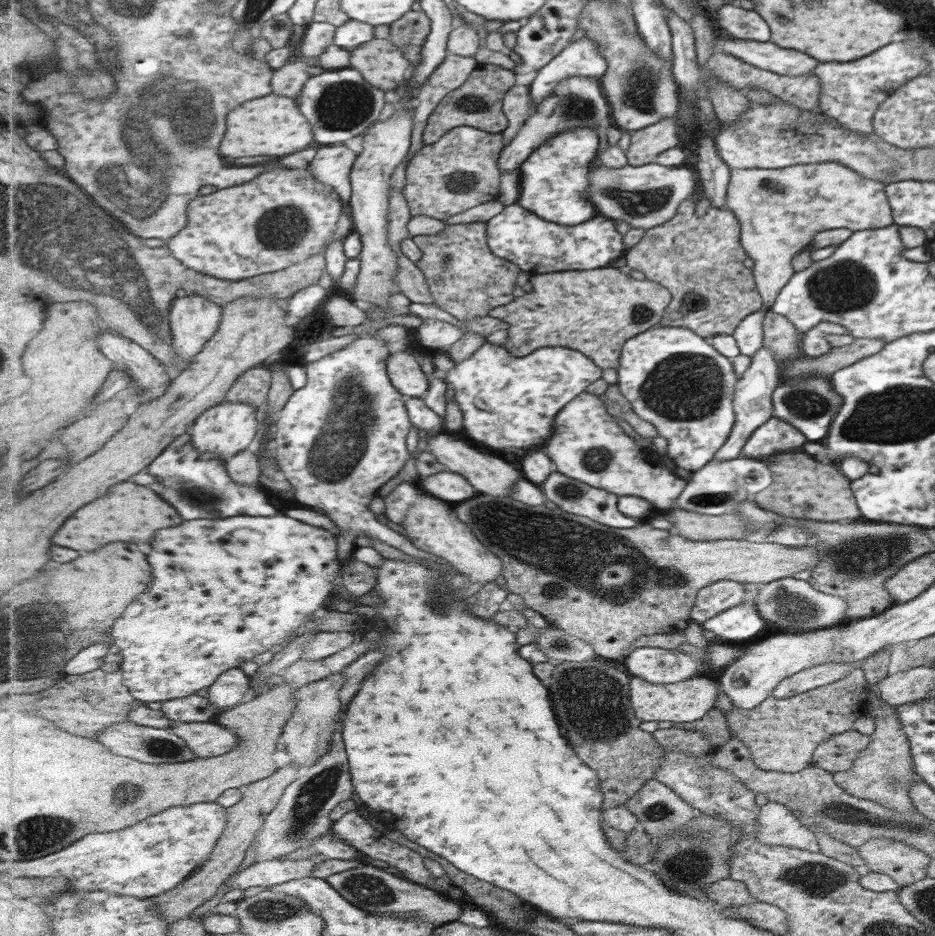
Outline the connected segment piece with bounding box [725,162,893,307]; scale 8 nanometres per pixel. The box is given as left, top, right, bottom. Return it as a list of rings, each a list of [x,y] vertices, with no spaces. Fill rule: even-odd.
[[[816,162],[815,164],[795,164],[793,166],[786,166],[785,168],[746,168],[746,169],[731,169],[729,170],[730,179],[726,188],[726,205],[725,207],[730,210],[738,219],[738,223],[741,226],[741,241],[742,245],[746,248],[746,253],[753,260],[753,266],[751,268],[754,274],[754,281],[758,282],[758,293],[761,295],[763,302],[767,303],[767,306],[773,304],[775,297],[780,292],[780,289],[786,285],[786,282],[791,278],[794,273],[792,269],[791,259],[792,256],[802,248],[806,248],[809,242],[814,238],[815,234],[821,231],[831,229],[847,229],[852,232],[860,230],[878,229],[884,226],[889,226],[893,223],[893,214],[891,214],[890,203],[886,198],[885,184],[880,181],[873,181],[857,174],[854,170],[839,164],[838,162]]]

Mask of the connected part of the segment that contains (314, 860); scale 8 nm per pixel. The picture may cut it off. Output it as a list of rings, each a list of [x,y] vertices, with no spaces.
[[[316,853],[311,858],[300,858],[299,860],[279,858],[259,861],[231,875],[225,883],[228,884],[228,889],[247,890],[253,886],[269,889],[290,880],[313,876],[312,872],[318,867],[318,864],[325,860],[327,860],[325,855]]]

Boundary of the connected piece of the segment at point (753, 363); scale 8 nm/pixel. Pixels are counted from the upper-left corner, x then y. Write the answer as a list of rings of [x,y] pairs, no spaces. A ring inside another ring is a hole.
[[[762,344],[750,356],[750,365],[745,369],[745,372],[741,376],[738,376],[738,379],[735,381],[732,394],[732,409],[735,424],[731,427],[723,446],[715,452],[712,459],[731,460],[732,458],[737,458],[747,437],[772,416],[771,395],[775,387],[781,382],[778,364],[772,358],[774,358],[773,353],[770,353],[769,348]]]

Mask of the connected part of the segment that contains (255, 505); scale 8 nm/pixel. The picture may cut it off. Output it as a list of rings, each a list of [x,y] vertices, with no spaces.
[[[187,432],[162,449],[147,471],[164,487],[163,498],[167,498],[167,502],[179,511],[186,521],[216,520],[239,514],[275,516],[277,508],[269,502],[265,492],[236,483],[227,470],[227,463],[219,453],[200,451],[194,445],[190,432]]]

